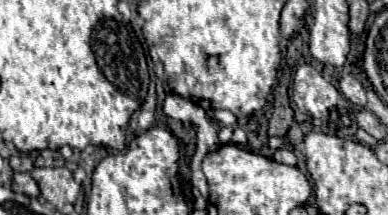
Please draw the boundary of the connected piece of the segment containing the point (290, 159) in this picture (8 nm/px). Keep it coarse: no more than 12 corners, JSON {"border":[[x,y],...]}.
{"border":[[278,149],[272,159],[284,165],[298,161],[292,149]]}

